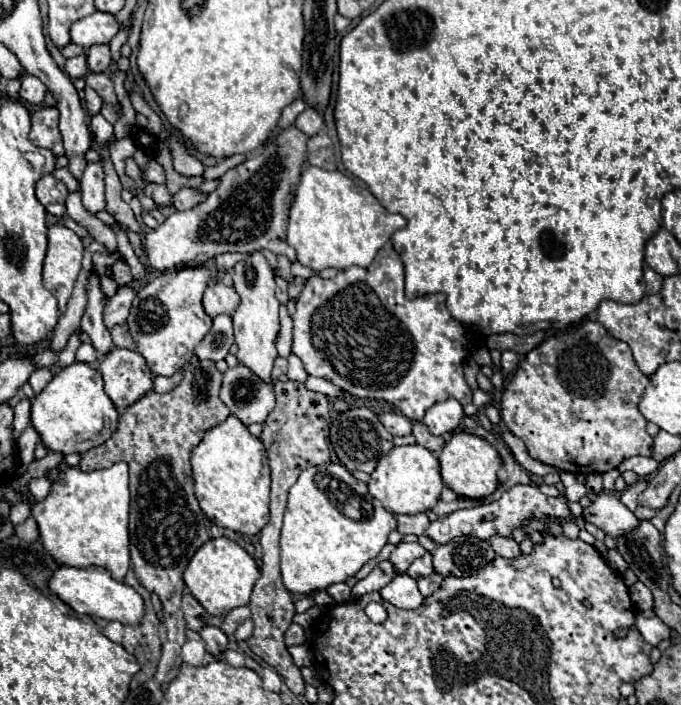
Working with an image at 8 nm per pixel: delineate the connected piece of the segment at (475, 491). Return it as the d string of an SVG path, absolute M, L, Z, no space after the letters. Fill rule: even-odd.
M458 430L452 434L452 438L446 442L444 450L438 456L440 468L442 468L442 478L448 488L452 488L458 496L466 498L486 498L492 496L498 488L498 470L502 466L502 458L496 452L492 444L488 444L484 438L468 434L464 430Z

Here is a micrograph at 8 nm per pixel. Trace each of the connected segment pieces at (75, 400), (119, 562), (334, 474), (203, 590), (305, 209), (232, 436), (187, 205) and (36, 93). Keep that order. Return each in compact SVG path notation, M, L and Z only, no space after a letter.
M74 362L72 366L62 368L50 384L36 394L32 400L30 422L46 450L60 454L84 454L112 436L118 426L118 412L102 388L100 372L84 362Z
M118 462L92 472L82 472L80 468L60 470L50 494L34 504L32 518L38 524L46 552L54 560L76 568L102 566L114 580L122 580L130 568L128 510L128 464Z
M326 462L322 466L306 468L290 488L288 506L284 512L284 526L280 534L280 566L284 586L292 594L310 594L316 590L324 590L330 584L344 582L346 578L354 576L368 560L378 556L378 552L388 542L388 534L394 528L394 514L384 510L384 506L368 494L366 484L356 480L352 472L342 464Z
M212 538L198 548L184 570L184 584L190 594L214 616L226 616L238 606L248 606L254 582L260 578L254 558L228 538Z
M308 166L302 172L296 196L290 206L286 242L296 250L298 262L316 272L324 268L346 270L348 266L370 266L380 246L384 246L390 240L390 236L404 226L406 226L406 220L400 214L390 214L366 186L360 186L358 182L354 182L352 178L348 178L338 170Z
M228 416L204 434L192 452L192 470L196 500L216 526L252 536L268 524L270 468L266 466L264 446L236 416Z
M182 188L182 190L172 198L172 204L174 204L176 210L190 210L192 206L200 204L204 198L206 198L206 194L200 194L200 192L196 192L194 188Z
M24 76L22 78L22 86L20 86L20 98L28 104L42 104L44 100L44 94L46 94L46 86L36 78L36 76Z

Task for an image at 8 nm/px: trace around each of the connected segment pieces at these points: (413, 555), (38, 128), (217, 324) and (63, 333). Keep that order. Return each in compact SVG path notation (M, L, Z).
M400 542L390 556L390 562L394 562L398 572L404 572L416 558L420 558L424 554L426 554L426 550L418 542L408 542L408 544Z
M40 108L36 110L30 120L32 120L32 130L30 130L30 140L36 146L52 150L56 156L64 154L62 146L62 134L58 130L58 108Z
M220 314L214 318L214 328L204 336L204 340L196 346L196 356L200 360L224 360L234 344L232 334L232 318L228 314Z
M92 242L86 252L84 252L84 258L82 258L82 270L78 274L78 280L74 284L74 292L72 292L72 298L68 300L68 308L66 312L60 316L56 328L54 328L54 334L52 334L52 340L50 340L50 348L54 352L60 352L68 338L80 328L80 318L84 314L84 308L86 308L86 302L88 302L88 296L86 296L86 288L88 288L88 274L92 270L92 254L100 252L108 255L105 248L102 248L98 242Z

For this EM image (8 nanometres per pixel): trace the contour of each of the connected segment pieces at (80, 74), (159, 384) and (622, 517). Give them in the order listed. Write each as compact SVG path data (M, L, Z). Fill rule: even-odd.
M74 56L66 62L66 68L64 72L70 76L70 78L84 78L86 72L88 72L88 64L86 64L86 56Z
M180 372L174 374L174 376L170 376L170 378L166 378L166 376L156 376L156 378L154 378L154 390L160 392L160 394L166 394L166 392L170 392L170 390L180 382L180 378L182 378Z
M598 494L592 506L584 508L584 520L602 528L608 536L618 538L640 526L640 520L614 494Z

